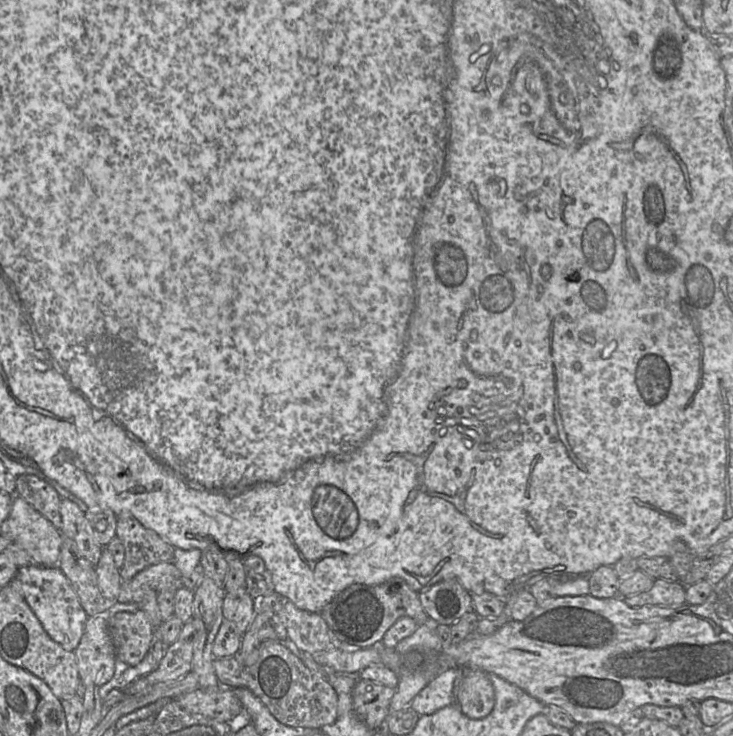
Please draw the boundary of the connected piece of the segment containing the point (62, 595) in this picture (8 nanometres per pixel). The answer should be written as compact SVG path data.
M22 566L9 585L24 598L52 640L67 651L77 648L89 616L71 583L57 566Z

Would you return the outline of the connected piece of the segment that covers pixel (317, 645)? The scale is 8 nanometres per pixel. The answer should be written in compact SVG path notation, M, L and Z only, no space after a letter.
M279 600L279 615L286 629L286 643L314 655L329 650L359 650L340 641L320 613L297 608L290 600Z

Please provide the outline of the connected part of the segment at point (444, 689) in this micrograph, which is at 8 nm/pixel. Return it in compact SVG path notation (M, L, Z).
M449 669L433 679L411 701L409 707L420 716L430 715L455 702L456 680L462 669Z

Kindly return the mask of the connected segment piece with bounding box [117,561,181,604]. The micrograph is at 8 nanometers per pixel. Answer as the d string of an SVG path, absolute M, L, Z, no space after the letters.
M170 561L148 566L128 581L122 581L117 601L141 604L147 591L176 590L181 586L180 572Z

